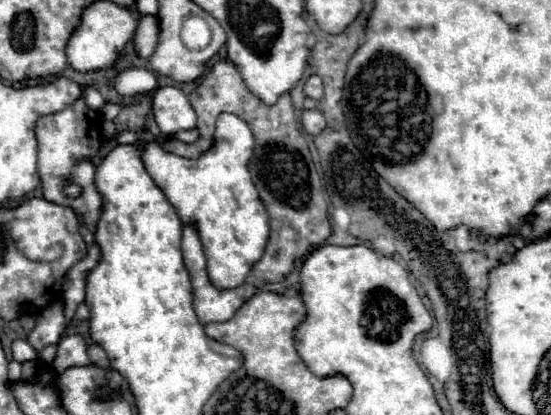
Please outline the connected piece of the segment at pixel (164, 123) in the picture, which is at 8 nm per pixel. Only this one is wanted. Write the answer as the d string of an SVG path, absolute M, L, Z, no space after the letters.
M174 86L158 88L154 92L152 112L154 112L154 120L160 128L160 132L166 138L172 138L182 128L196 126L196 114L194 114L188 98L184 96L182 90L178 90Z

